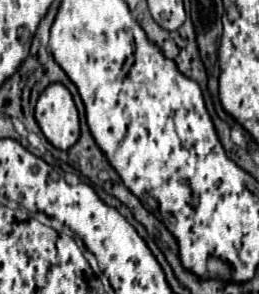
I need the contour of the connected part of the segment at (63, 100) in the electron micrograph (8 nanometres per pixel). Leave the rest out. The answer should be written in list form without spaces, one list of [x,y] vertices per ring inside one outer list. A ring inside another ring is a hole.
[[[51,84],[39,96],[35,118],[45,138],[59,150],[69,150],[79,140],[79,112],[63,84]]]

